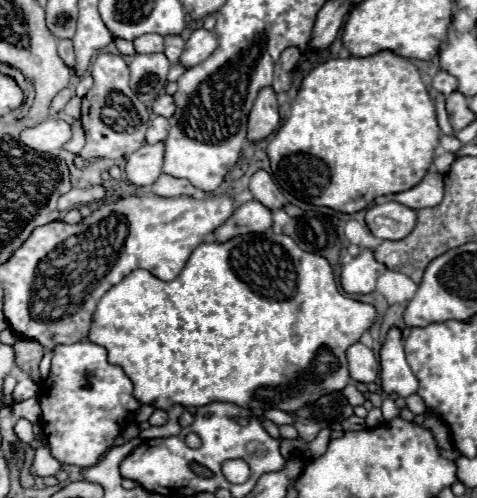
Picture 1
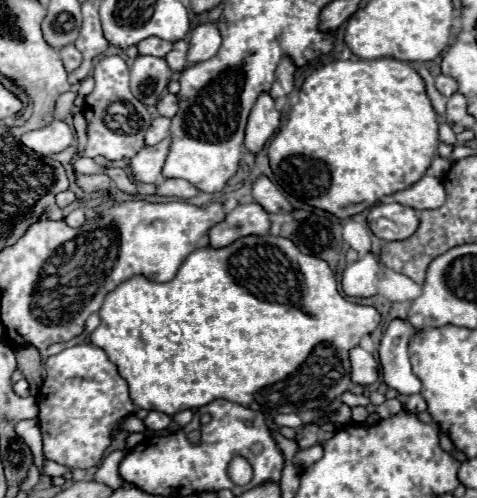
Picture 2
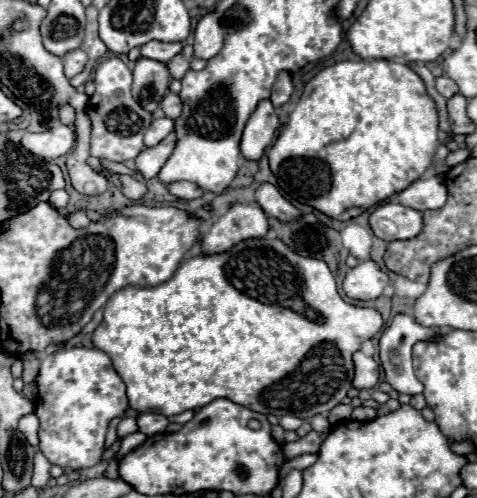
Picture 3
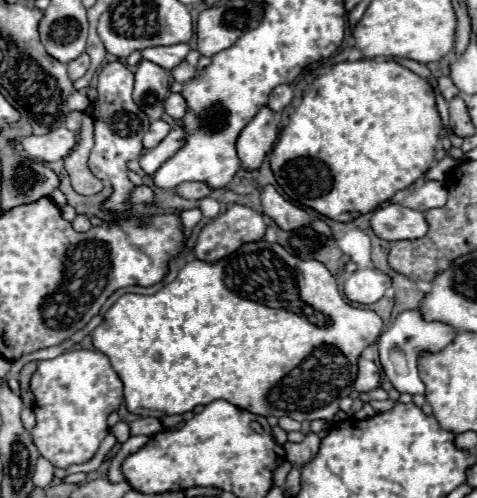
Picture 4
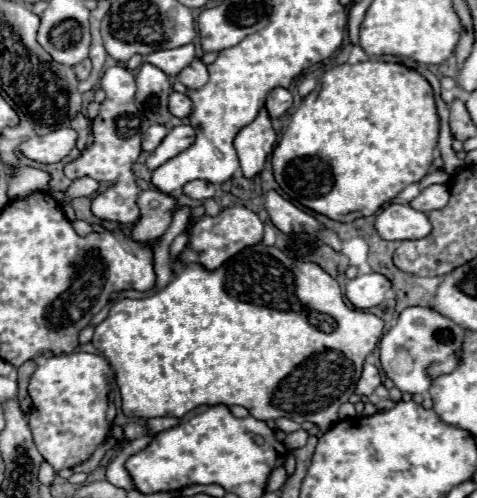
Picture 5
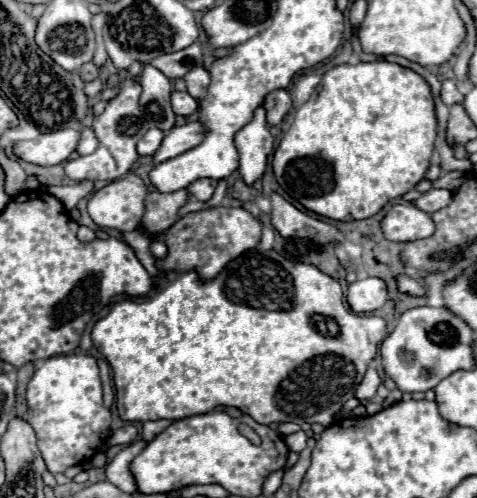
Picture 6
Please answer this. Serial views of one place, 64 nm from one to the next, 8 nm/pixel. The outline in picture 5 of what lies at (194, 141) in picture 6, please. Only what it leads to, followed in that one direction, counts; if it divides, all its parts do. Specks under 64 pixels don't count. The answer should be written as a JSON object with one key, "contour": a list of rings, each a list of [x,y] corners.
{"contour":[[[190,124],[184,126],[176,126],[172,128],[166,138],[160,142],[160,146],[146,158],[146,166],[150,170],[158,168],[160,164],[164,164],[166,160],[178,156],[180,152],[184,152],[186,148],[192,146],[192,140],[196,138],[196,128],[192,128]]]}

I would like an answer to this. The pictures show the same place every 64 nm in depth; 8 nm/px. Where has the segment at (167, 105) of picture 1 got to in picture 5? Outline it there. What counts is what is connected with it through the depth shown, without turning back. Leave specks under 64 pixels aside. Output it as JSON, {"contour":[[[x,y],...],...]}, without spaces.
{"contour":[[[172,92],[172,94],[170,94],[168,108],[170,108],[170,112],[172,112],[174,116],[178,116],[178,118],[186,118],[186,116],[190,116],[190,112],[192,112],[192,100],[188,100],[186,94]]]}

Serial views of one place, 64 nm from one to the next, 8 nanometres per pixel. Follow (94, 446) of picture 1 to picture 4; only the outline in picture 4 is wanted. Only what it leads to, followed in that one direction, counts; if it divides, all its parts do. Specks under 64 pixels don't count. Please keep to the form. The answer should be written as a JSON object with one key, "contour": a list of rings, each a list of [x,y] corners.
{"contour":[[[82,348],[38,362],[30,390],[36,400],[36,426],[32,428],[32,440],[38,452],[56,468],[68,468],[90,460],[108,434],[108,414],[122,402],[122,382],[108,356]]]}

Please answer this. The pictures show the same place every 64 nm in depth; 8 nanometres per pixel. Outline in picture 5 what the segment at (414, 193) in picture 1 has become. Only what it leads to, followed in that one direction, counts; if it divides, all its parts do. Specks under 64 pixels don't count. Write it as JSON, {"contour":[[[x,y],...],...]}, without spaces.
{"contour":[[[434,184],[434,186],[428,186],[426,190],[422,190],[412,202],[410,206],[420,210],[420,212],[432,212],[432,210],[440,210],[448,204],[448,198],[450,198],[450,192],[448,192],[448,186],[446,184]]]}

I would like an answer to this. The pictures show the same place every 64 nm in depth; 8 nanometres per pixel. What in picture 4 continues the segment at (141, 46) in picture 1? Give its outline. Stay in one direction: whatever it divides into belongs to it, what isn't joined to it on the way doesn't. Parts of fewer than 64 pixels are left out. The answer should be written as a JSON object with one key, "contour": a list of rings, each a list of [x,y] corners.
{"contour":[[[176,44],[176,46],[156,46],[156,48],[146,48],[142,52],[144,60],[150,60],[158,66],[162,66],[164,70],[172,70],[178,64],[182,64],[190,52],[190,44]]]}

